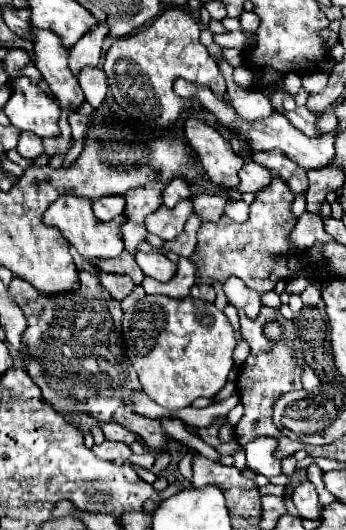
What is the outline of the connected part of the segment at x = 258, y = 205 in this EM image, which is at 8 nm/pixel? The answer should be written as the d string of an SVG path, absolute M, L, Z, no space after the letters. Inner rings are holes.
M273 178L271 184L255 193L247 222L239 224L233 222L229 216L223 216L219 222L203 222L197 234L197 250L191 256L191 260L197 264L199 282L225 282L227 278L237 276L249 288L263 294L267 290L273 290L277 280L295 278L299 272L303 272L303 268L325 266L325 262L309 262L307 250L297 250L287 242L287 236L295 226L295 220L291 216L293 198L295 196L291 194L287 182L281 178Z

